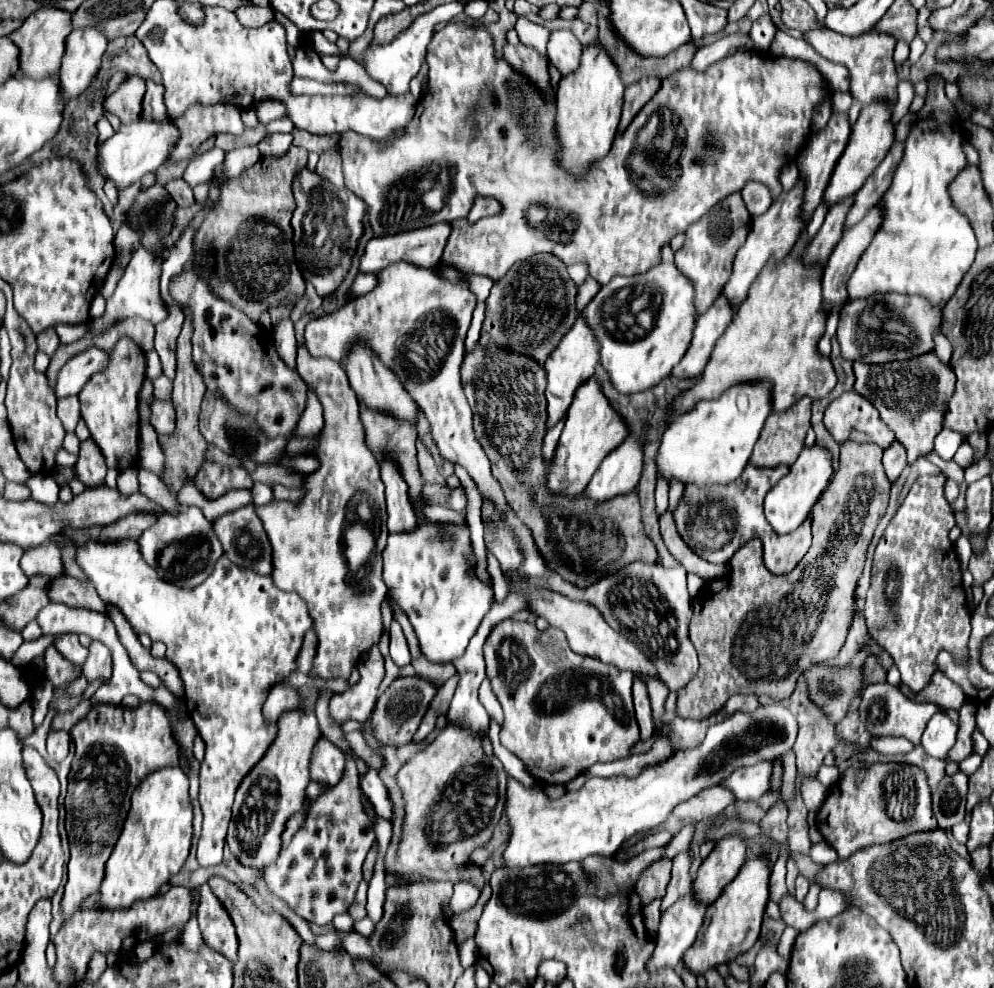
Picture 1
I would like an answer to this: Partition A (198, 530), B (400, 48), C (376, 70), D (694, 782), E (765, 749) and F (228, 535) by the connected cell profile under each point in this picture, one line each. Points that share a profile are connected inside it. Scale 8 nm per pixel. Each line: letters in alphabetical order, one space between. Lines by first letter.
A
B C
D E
F

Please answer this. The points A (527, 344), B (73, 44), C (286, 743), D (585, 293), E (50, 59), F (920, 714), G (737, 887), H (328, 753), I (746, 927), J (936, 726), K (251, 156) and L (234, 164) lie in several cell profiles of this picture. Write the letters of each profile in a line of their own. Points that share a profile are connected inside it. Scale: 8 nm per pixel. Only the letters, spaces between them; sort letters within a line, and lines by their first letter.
A
B
C
D
E
F
G I
H
J
K L

